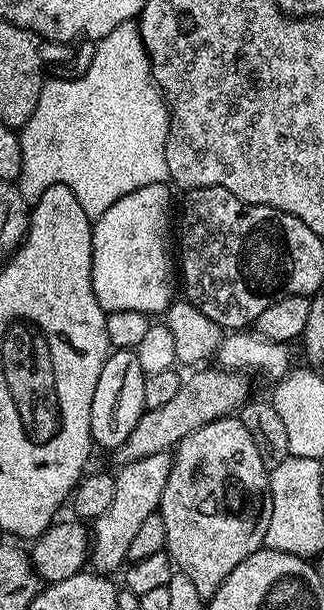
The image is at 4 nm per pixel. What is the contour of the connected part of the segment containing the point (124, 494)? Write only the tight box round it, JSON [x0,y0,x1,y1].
[88,451,173,573]

